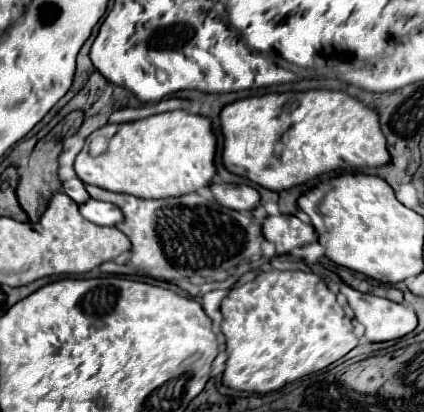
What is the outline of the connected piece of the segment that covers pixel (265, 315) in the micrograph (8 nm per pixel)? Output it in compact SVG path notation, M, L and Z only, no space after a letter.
M276 269L258 273L254 281L228 291L220 303L220 313L228 353L222 383L236 391L276 391L304 375L326 369L358 345L336 295L314 273Z

